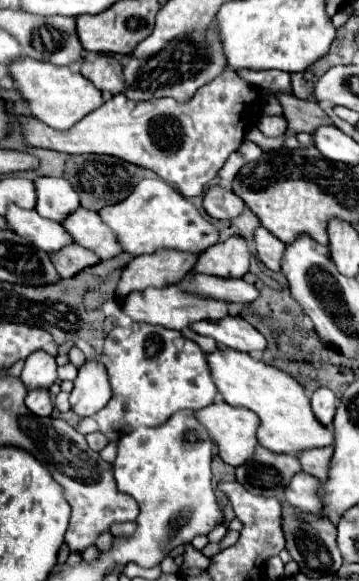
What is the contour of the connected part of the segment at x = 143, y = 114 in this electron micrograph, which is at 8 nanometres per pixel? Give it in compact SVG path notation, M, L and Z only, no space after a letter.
M225 69L187 103L175 99L129 101L125 95L115 95L67 131L57 131L35 117L21 115L17 121L27 147L69 155L113 155L155 171L185 197L197 197L203 195L205 185L217 175L227 157L239 149L245 133L259 121L259 101L261 93L257 87L233 73L233 69Z

